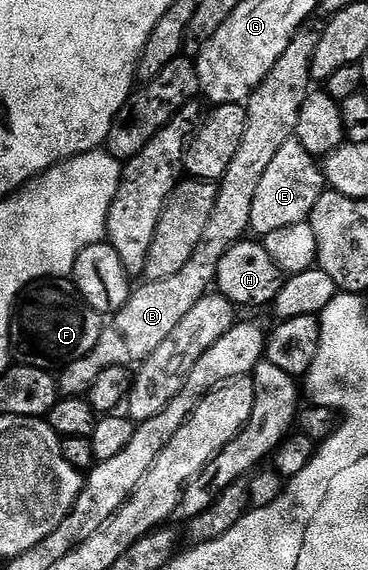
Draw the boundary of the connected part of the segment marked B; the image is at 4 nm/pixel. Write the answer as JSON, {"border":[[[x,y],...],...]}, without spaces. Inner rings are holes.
{"border":[[[307,32],[296,33],[295,38],[289,43],[289,47],[285,47],[281,59],[277,59],[277,63],[273,63],[273,71],[269,71],[267,78],[247,98],[245,102],[247,122],[245,123],[245,135],[241,139],[241,147],[237,147],[237,155],[233,155],[233,163],[229,163],[229,171],[225,171],[222,181],[218,182],[219,194],[215,200],[213,215],[209,219],[208,225],[205,226],[205,235],[201,235],[201,243],[197,243],[197,251],[193,251],[193,255],[189,255],[189,263],[185,263],[185,267],[181,267],[181,271],[177,271],[177,275],[169,275],[169,279],[161,279],[160,281],[147,281],[140,289],[138,286],[132,292],[125,307],[121,307],[121,311],[114,313],[110,320],[104,324],[101,339],[97,339],[97,347],[93,347],[93,351],[89,351],[89,355],[81,355],[81,359],[63,366],[57,377],[62,396],[84,396],[89,391],[89,387],[93,387],[93,382],[97,380],[97,375],[101,375],[101,371],[118,365],[138,367],[145,359],[149,359],[149,355],[153,355],[153,351],[157,351],[157,347],[161,347],[162,341],[176,329],[177,323],[181,323],[181,319],[185,319],[185,315],[189,315],[190,309],[215,285],[217,267],[221,263],[225,251],[229,251],[231,245],[237,244],[238,241],[242,241],[248,236],[251,227],[251,212],[253,211],[253,195],[257,195],[257,183],[261,183],[261,175],[265,175],[269,163],[273,163],[273,155],[277,155],[281,143],[292,140],[299,112],[313,85],[311,64],[313,63],[313,51],[317,51],[319,33]]]}

